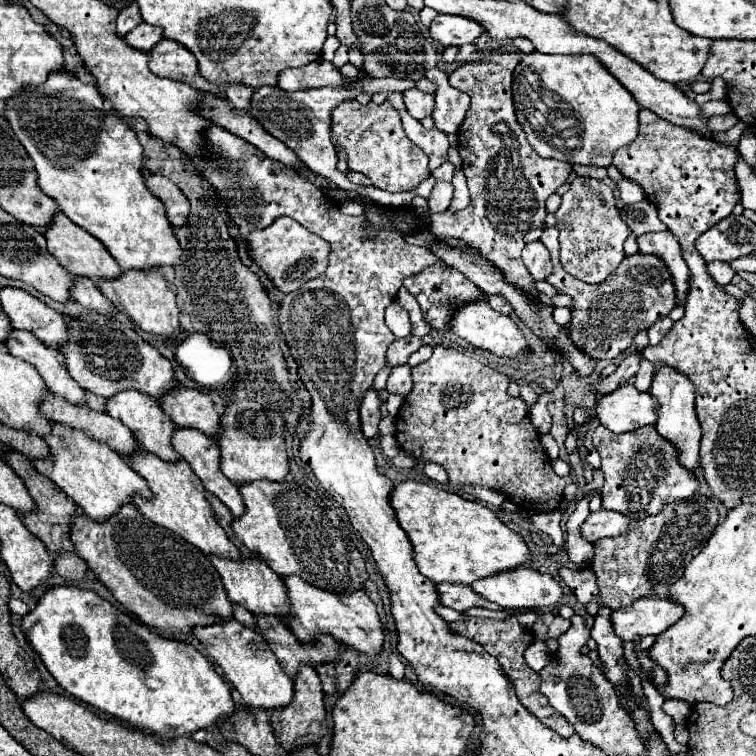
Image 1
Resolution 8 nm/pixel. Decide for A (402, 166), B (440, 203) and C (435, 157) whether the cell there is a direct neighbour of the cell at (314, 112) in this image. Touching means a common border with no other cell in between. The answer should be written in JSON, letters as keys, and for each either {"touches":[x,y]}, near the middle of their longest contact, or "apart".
{"A":{"touches":[330,119]},"B":{"touches":[432,189]},"C":{"touches":[395,90]}}

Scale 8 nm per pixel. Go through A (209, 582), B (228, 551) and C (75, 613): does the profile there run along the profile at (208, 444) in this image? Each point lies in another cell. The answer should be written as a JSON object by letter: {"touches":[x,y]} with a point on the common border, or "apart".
{"A":"apart","B":{"touches":[195,474]},"C":"apart"}

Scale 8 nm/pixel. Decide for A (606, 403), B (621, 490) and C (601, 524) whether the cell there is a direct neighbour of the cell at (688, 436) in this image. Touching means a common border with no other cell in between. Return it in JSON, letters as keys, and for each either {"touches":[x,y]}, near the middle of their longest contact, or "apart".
{"A":{"touches":[657,405]},"B":{"touches":[675,448]},"C":"apart"}

